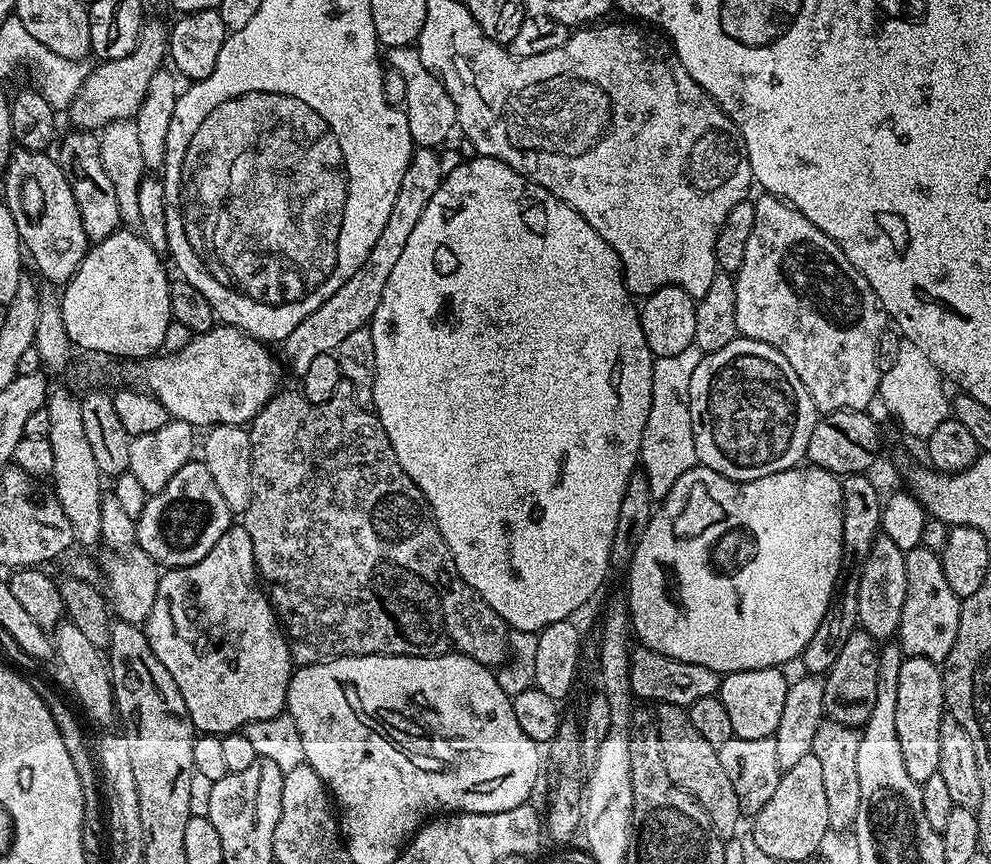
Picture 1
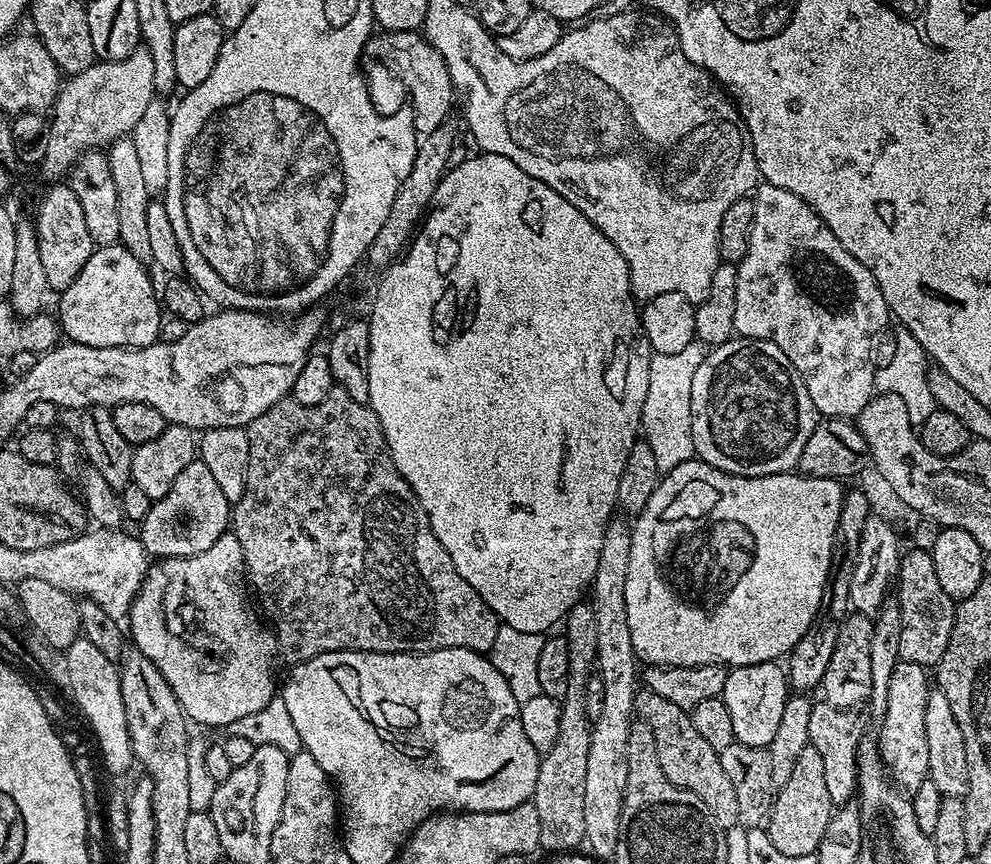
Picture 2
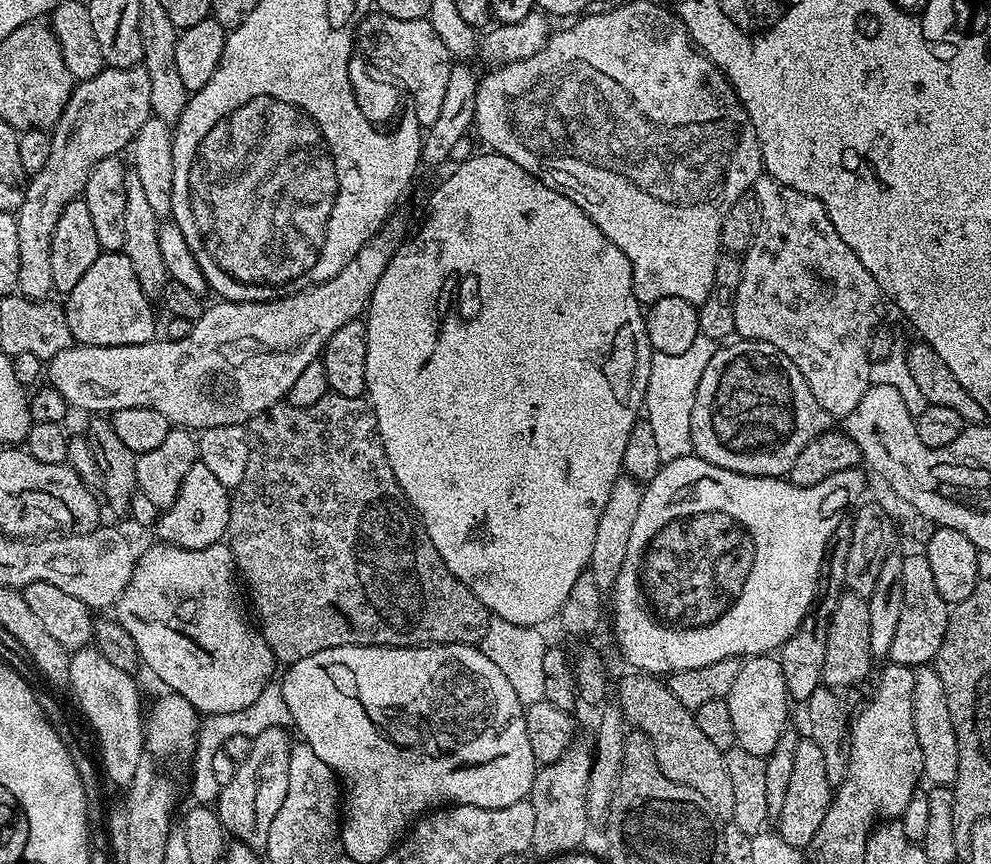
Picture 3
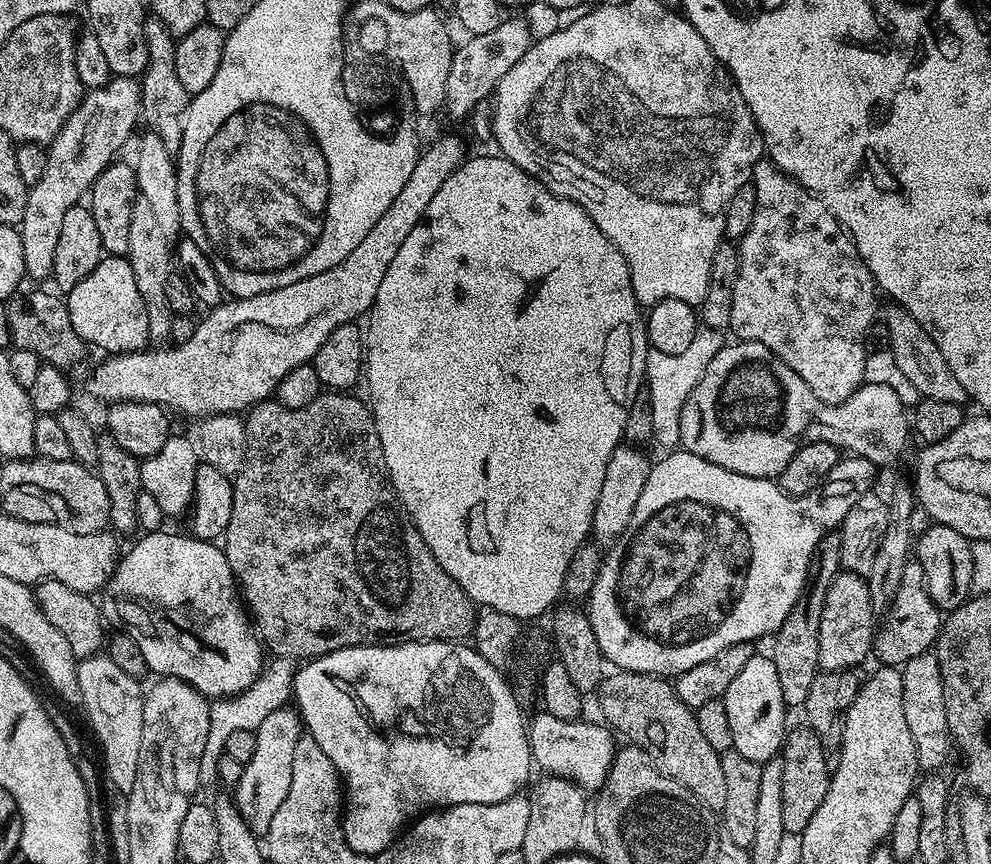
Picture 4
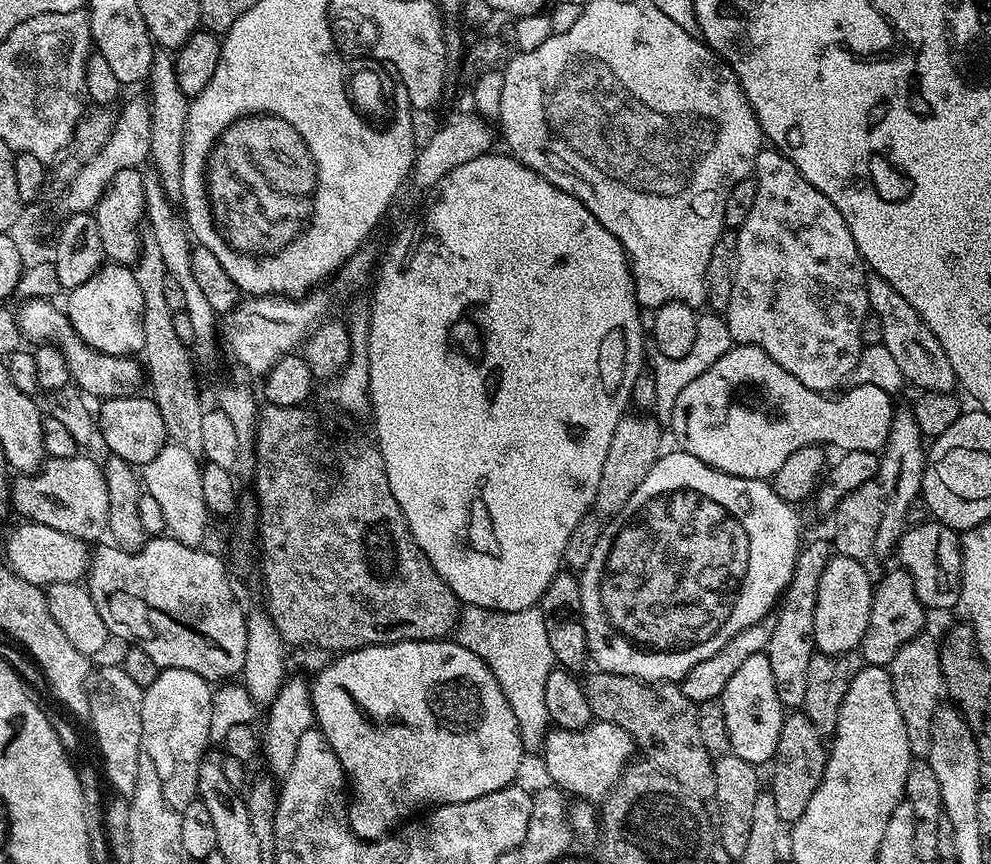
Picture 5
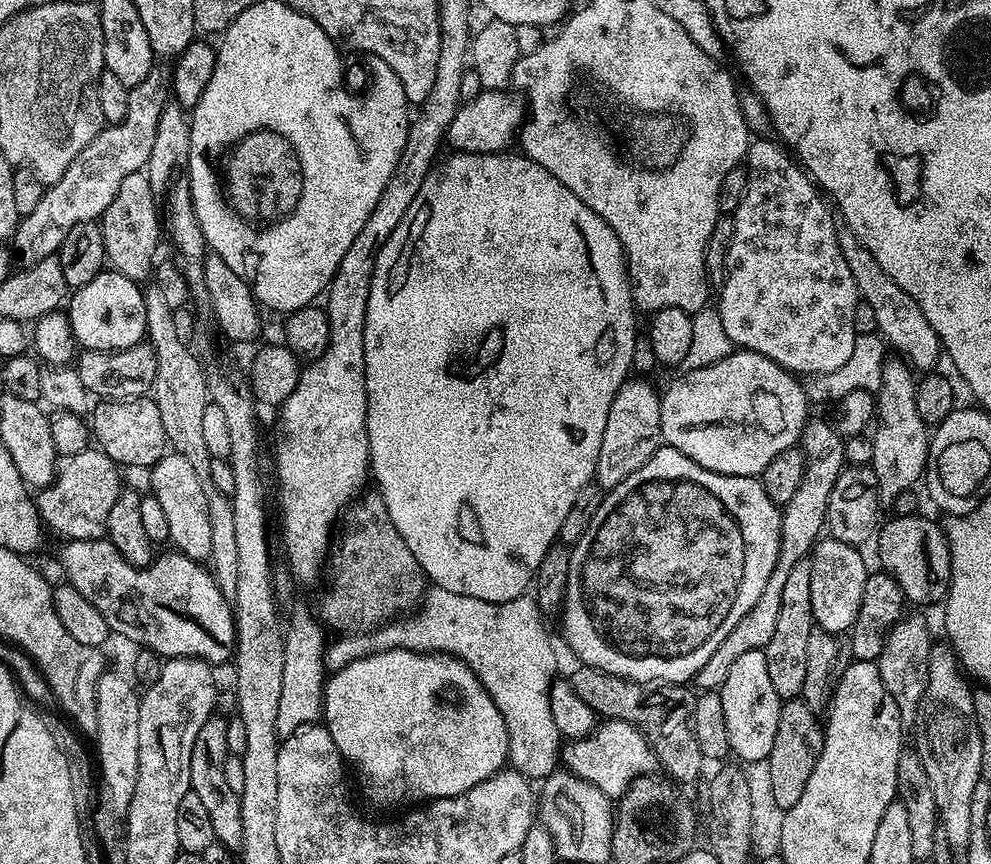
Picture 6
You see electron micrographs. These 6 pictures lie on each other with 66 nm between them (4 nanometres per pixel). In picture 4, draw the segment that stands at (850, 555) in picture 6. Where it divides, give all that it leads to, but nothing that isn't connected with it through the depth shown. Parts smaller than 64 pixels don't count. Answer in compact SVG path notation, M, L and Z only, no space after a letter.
M841 572L830 582L826 606L822 606L822 626L818 628L818 662L825 672L859 669L872 652L874 629L878 620L872 610L867 579L853 572Z

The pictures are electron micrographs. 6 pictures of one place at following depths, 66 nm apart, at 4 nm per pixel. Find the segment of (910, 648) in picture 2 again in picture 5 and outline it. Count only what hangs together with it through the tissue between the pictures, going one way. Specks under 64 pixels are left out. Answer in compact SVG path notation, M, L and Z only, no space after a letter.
M899 566L893 568L893 572L886 573L881 580L877 579L872 589L870 620L866 622L866 634L862 634L862 642L858 649L859 655L864 655L864 664L891 664L894 654L898 654L898 650L902 650L906 642L910 642L925 631L926 609L914 590L910 574Z

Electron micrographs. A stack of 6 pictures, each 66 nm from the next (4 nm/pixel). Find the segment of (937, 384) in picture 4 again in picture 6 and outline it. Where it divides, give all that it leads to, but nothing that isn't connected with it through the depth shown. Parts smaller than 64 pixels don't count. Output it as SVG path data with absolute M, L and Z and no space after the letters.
M840 230L836 237L846 258L846 266L850 266L850 274L854 274L854 282L860 291L862 303L874 309L878 321L877 333L886 341L887 347L891 351L893 348L896 351L893 353L903 357L917 373L931 373L940 356L942 360L942 345L938 334L934 334L934 326L926 322L926 314L922 314L918 302L914 302L914 298L910 298L910 294L906 294L906 290L902 290L902 286L898 286L898 282L894 282L894 278L890 278L886 270L882 270L882 266L878 266L874 254L870 254L870 250L866 250L866 246L858 242L856 235Z

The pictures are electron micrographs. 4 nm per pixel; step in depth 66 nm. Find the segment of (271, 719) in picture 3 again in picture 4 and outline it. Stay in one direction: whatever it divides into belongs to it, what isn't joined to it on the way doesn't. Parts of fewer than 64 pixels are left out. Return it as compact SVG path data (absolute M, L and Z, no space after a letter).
M272 656L264 665L260 677L254 681L244 692L237 696L225 696L216 698L210 704L210 730L206 734L206 750L202 750L202 766L200 767L201 785L215 785L216 767L220 757L224 755L224 743L234 730L250 730L255 732L258 726L262 726L262 718L266 718L274 710L285 707L290 700L290 689L293 680L296 679L298 662L294 658L285 656Z

